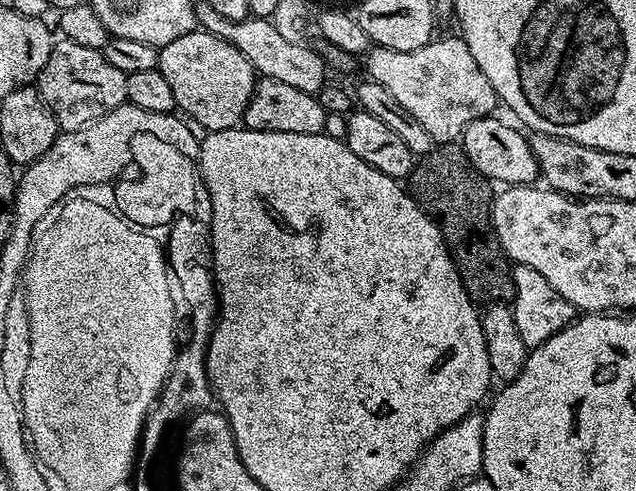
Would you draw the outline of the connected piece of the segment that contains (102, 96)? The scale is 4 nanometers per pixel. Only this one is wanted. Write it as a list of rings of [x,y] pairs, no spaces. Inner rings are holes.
[[[60,40],[53,45],[34,86],[41,100],[55,116],[57,127],[66,131],[82,128],[106,116],[114,108],[125,105],[127,79],[128,75],[114,68],[114,64],[106,60],[103,52],[85,48],[82,44]]]

